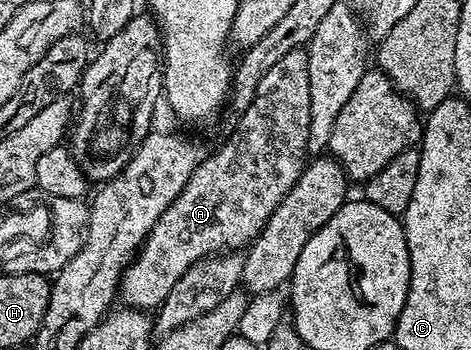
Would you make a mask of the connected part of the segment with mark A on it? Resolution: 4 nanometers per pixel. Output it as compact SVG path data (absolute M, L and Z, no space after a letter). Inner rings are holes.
M304 48L290 50L290 54L285 54L276 65L266 70L262 82L258 82L254 102L250 102L246 111L239 113L237 120L240 121L232 137L213 156L212 153L205 155L194 174L190 174L182 194L178 194L178 198L166 206L162 218L154 222L154 230L150 230L144 245L125 270L118 296L127 307L156 310L190 266L217 253L247 249L262 226L266 226L270 214L278 210L282 198L290 194L304 169L310 134L310 66Z

